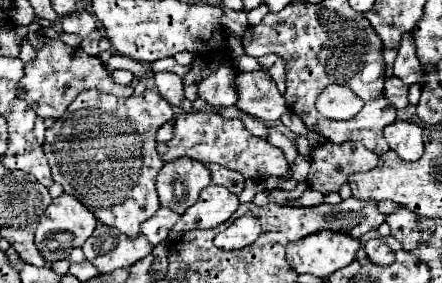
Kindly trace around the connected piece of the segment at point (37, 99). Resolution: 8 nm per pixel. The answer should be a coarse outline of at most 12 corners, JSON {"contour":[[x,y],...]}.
{"contour":[[44,38],[18,98],[60,118],[86,88],[130,96],[100,58]]}

